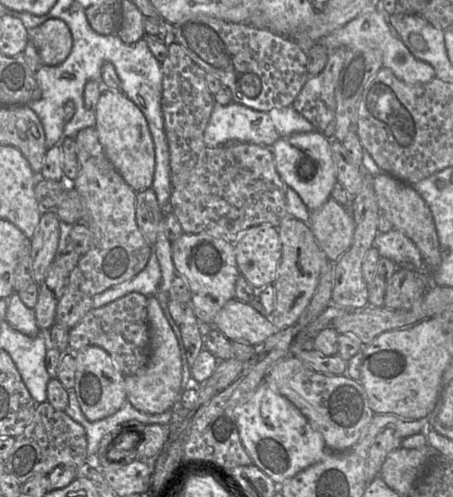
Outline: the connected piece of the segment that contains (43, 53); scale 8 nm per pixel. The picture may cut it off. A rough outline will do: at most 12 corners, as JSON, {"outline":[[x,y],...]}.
{"outline":[[48,19],[31,36],[44,65],[61,64],[72,34]]}

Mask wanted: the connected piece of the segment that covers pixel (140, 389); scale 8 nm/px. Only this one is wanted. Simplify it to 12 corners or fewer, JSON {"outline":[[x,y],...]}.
{"outline":[[148,297],[151,354],[124,376],[126,399],[145,414],[171,409],[182,382],[176,335]]}

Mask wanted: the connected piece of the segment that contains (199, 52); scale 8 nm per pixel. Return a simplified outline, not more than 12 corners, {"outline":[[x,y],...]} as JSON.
{"outline":[[188,15],[174,42],[257,111],[309,78],[293,39]]}

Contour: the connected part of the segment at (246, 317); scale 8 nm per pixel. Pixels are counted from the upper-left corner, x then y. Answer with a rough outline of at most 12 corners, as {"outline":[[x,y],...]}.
{"outline":[[237,298],[212,326],[230,341],[261,346],[277,331],[270,316]]}

